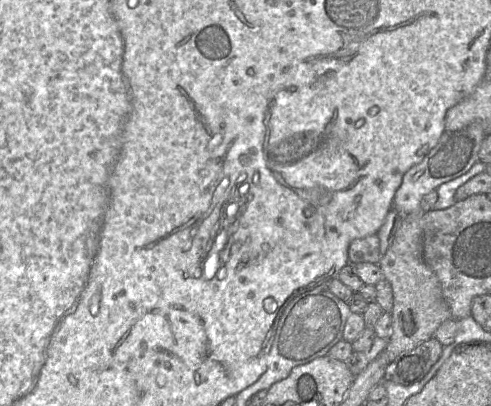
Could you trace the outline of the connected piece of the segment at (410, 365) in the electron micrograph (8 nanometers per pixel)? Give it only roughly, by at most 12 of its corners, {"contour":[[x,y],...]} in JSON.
{"contour":[[433,337],[390,363],[383,379],[420,382],[441,357]]}

